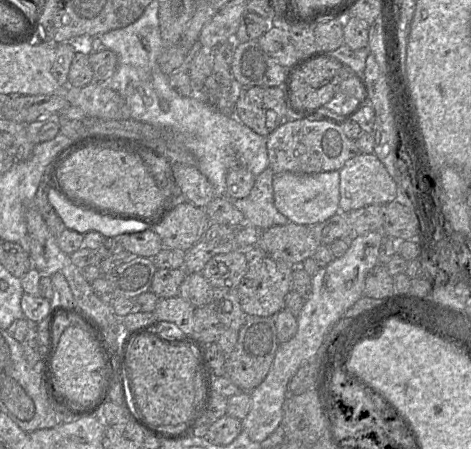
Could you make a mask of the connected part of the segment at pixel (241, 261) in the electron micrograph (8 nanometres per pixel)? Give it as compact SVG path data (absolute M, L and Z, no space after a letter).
M242 249L217 254L205 264L201 274L214 288L237 288L247 271L249 256Z

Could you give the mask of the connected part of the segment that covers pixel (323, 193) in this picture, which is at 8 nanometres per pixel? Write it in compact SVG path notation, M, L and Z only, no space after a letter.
M283 172L273 178L274 205L290 222L312 226L340 212L340 172L312 174Z

